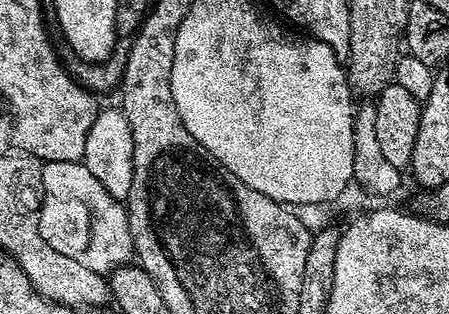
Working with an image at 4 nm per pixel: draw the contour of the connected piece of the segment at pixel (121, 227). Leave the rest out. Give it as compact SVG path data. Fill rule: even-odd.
M49 161L43 167L43 210L39 213L41 239L94 273L110 274L132 260L135 244L124 202L113 199L82 161Z

